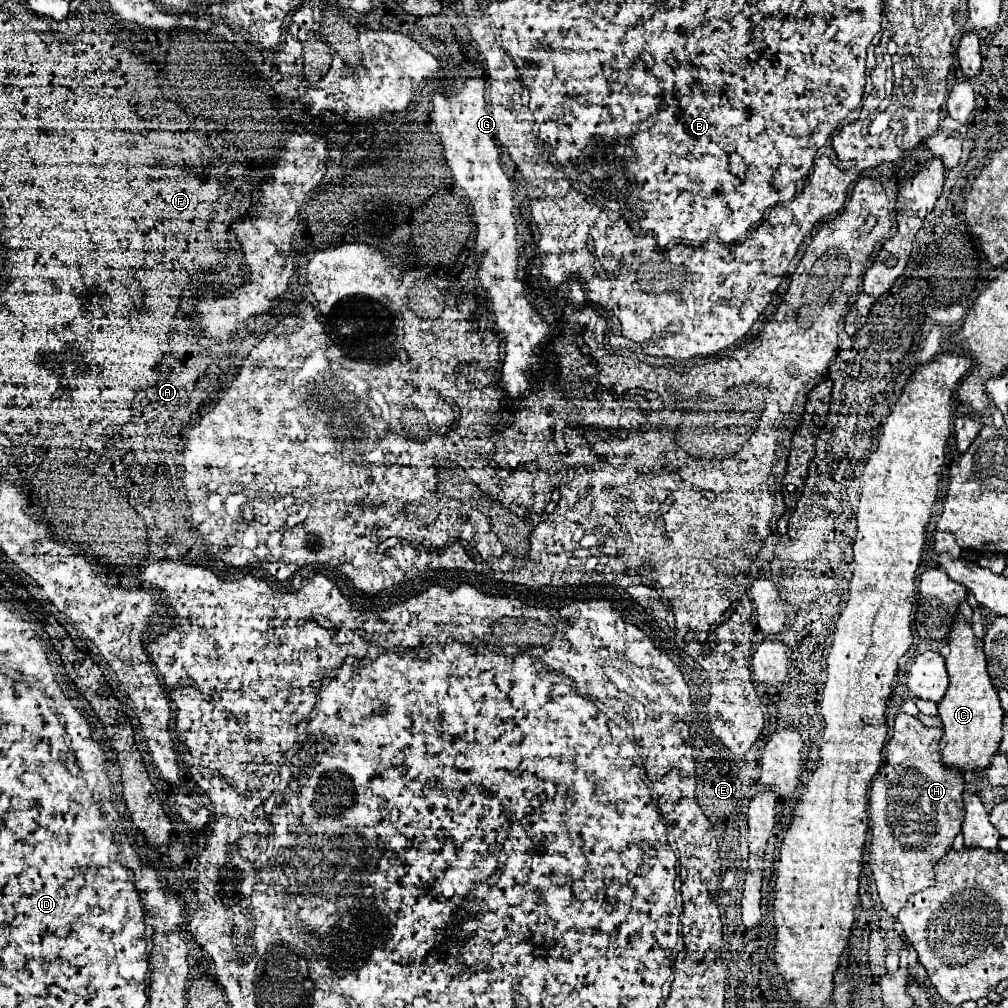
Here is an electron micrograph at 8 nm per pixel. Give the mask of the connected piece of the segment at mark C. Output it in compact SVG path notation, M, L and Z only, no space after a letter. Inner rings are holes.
M959 612L949 630L949 648L951 652L945 658L949 688L939 702L939 716L943 720L943 738L939 742L939 750L945 766L961 772L979 772L989 766L991 756L999 748L999 740L1003 740L1003 708L987 674L983 640L973 634L971 624Z

